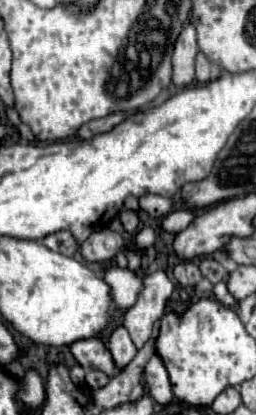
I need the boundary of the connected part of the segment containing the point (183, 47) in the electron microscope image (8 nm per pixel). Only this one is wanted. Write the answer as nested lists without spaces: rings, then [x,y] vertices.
[[[192,24],[182,28],[182,34],[176,40],[174,46],[174,56],[172,56],[172,66],[174,66],[174,76],[172,82],[178,88],[190,86],[194,82],[194,60],[198,54],[198,44],[196,44],[196,30]]]

